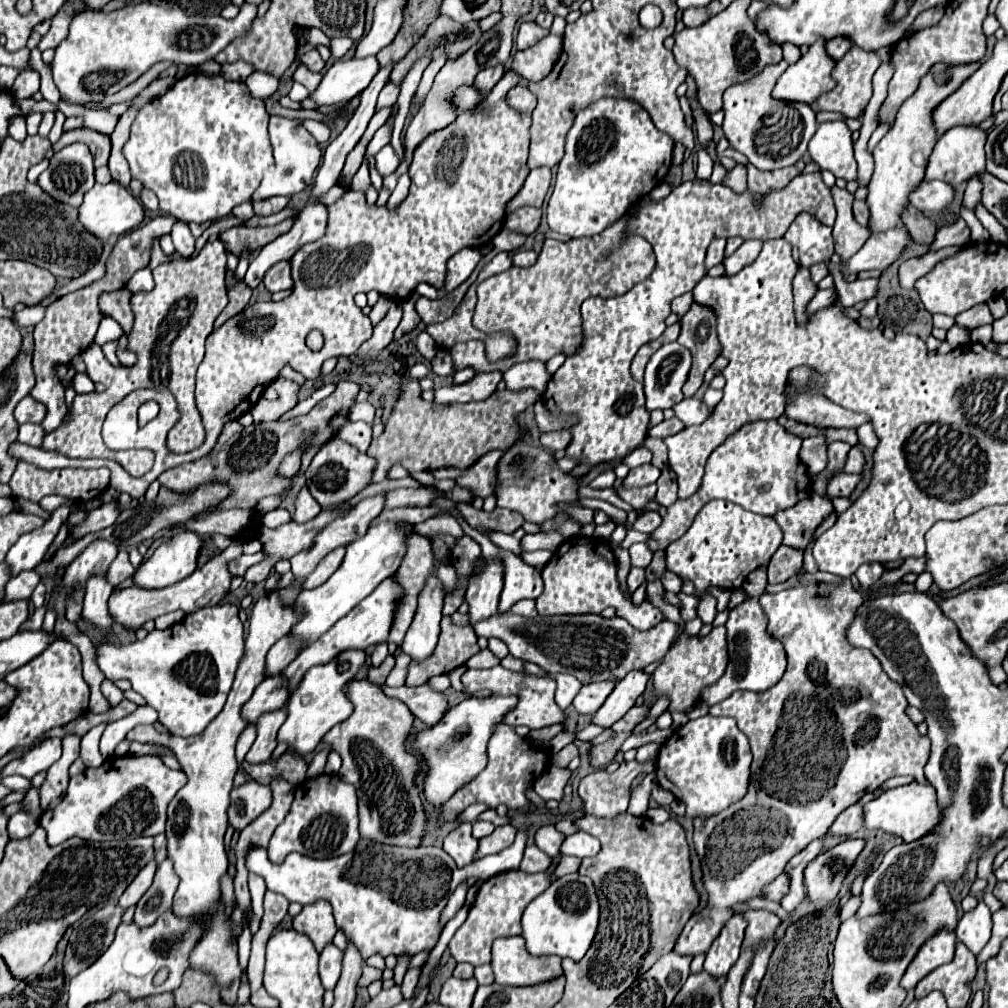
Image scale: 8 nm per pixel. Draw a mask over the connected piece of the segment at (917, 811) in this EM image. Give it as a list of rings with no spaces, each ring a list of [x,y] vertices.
[[[916,782],[882,792],[878,798],[864,804],[862,812],[864,812],[864,826],[868,830],[880,828],[884,832],[904,838],[904,842],[918,840],[920,834],[926,834],[926,830],[938,824],[938,818],[940,818],[940,810],[936,806],[936,790],[932,786],[924,786]]]

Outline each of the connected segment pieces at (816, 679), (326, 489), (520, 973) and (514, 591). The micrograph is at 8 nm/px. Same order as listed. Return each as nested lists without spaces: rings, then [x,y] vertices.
[[[844,580],[840,586],[832,586],[832,584],[826,584],[826,582],[816,582],[816,584],[808,584],[808,586],[796,586],[796,588],[790,588],[790,590],[782,590],[782,592],[776,592],[776,594],[762,594],[760,596],[760,604],[762,604],[762,610],[766,612],[768,616],[768,634],[778,638],[788,654],[788,668],[782,676],[782,680],[762,692],[762,694],[754,694],[754,692],[744,692],[744,690],[738,690],[734,692],[730,698],[726,698],[724,702],[718,704],[720,712],[716,716],[732,716],[736,722],[738,722],[738,728],[748,736],[750,740],[750,746],[752,746],[752,754],[754,754],[754,760],[752,760],[752,778],[750,778],[750,788],[748,788],[748,794],[746,798],[742,798],[742,802],[736,802],[734,806],[730,806],[730,810],[724,810],[722,814],[714,816],[714,818],[696,818],[694,820],[694,848],[698,852],[698,858],[700,858],[700,868],[702,868],[702,880],[704,880],[704,888],[708,892],[708,904],[706,908],[698,914],[698,918],[690,918],[674,946],[674,952],[680,954],[680,956],[698,956],[698,954],[706,954],[708,948],[712,946],[712,942],[718,938],[720,930],[724,928],[724,924],[736,914],[734,912],[734,906],[740,904],[740,902],[746,902],[750,898],[764,898],[762,896],[762,890],[778,876],[784,872],[786,864],[800,852],[804,850],[812,840],[824,836],[830,828],[830,824],[834,822],[834,818],[848,806],[856,804],[866,792],[874,792],[884,780],[892,778],[892,776],[912,776],[916,782],[926,782],[926,776],[924,776],[924,764],[926,764],[926,758],[928,758],[928,738],[926,736],[920,736],[916,726],[912,724],[912,720],[906,716],[906,696],[902,692],[902,686],[898,682],[894,682],[886,672],[884,668],[880,666],[878,658],[870,652],[870,650],[860,650],[860,648],[854,648],[846,642],[846,636],[844,636],[844,630],[846,626],[852,622],[854,618],[854,612],[856,608],[864,602],[864,598],[860,596],[860,592],[856,592],[850,584],[850,580]]]
[[[332,438],[312,458],[312,462],[310,462],[308,470],[306,470],[306,478],[308,478],[306,486],[308,486],[310,494],[314,496],[314,500],[322,508],[328,508],[332,504],[346,502],[346,500],[354,498],[360,490],[364,490],[372,482],[374,468],[376,468],[374,458],[370,458],[368,454],[358,452],[354,446],[350,446],[348,442],[344,442],[340,438]]]
[[[522,936],[496,938],[492,944],[494,982],[508,986],[532,986],[560,976],[558,956],[532,956]]]
[[[438,497],[432,501],[432,506],[436,505],[448,509],[455,516],[465,534],[472,536],[480,546],[482,546],[482,556],[486,560],[500,560],[504,566],[504,588],[500,594],[500,612],[506,612],[514,602],[522,598],[538,598],[544,590],[544,580],[538,568],[526,564],[522,556],[504,550],[496,544],[492,544],[484,534],[470,527],[461,513],[456,511],[457,502],[445,497]]]

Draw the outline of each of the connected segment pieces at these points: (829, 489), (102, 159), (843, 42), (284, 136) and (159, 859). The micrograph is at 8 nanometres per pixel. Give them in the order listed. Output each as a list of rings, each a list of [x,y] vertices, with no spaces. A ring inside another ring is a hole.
[[[857,474],[853,475],[838,475],[828,482],[826,486],[826,494],[832,498],[832,496],[850,496],[850,492],[854,490],[856,482],[861,480],[861,476]]]
[[[78,128],[78,130],[72,130],[72,132],[64,132],[62,138],[52,145],[52,149],[56,153],[64,148],[66,144],[72,144],[72,142],[88,144],[88,148],[90,148],[90,152],[94,156],[94,164],[96,166],[106,166],[108,164],[108,158],[110,158],[110,138],[106,134],[90,130],[90,128]]]
[[[836,36],[836,38],[830,38],[830,40],[828,40],[828,48],[826,48],[826,50],[830,52],[832,58],[840,60],[850,48],[852,48],[852,42],[850,42],[848,38],[840,38],[840,36]]]
[[[270,116],[270,142],[274,148],[274,160],[276,166],[270,174],[266,174],[256,188],[252,200],[264,200],[272,196],[292,196],[302,192],[310,182],[314,180],[316,168],[320,166],[322,152],[318,148],[318,142],[312,138],[312,134],[298,124],[298,120],[288,120],[280,116]]]
[[[164,834],[154,838],[154,852],[156,852],[156,856],[154,856],[156,866],[160,866],[164,862],[164,858],[166,858],[166,838],[164,838]]]

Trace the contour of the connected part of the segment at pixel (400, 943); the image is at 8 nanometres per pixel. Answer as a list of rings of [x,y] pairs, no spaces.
[[[360,840],[356,848],[350,854],[342,854],[336,858],[326,858],[326,860],[316,860],[310,856],[302,856],[298,852],[290,852],[282,864],[274,864],[268,858],[266,848],[252,846],[246,850],[246,868],[266,880],[268,890],[282,894],[290,902],[300,902],[310,904],[316,900],[328,900],[334,908],[334,918],[338,928],[346,932],[346,936],[360,948],[362,956],[368,958],[374,952],[380,952],[382,956],[392,954],[418,954],[420,950],[434,948],[438,942],[438,936],[442,928],[438,926],[438,914],[448,902],[448,896],[452,890],[462,884],[464,880],[476,876],[478,878],[478,862],[468,864],[464,868],[458,868],[456,862],[436,846],[418,846],[418,848],[400,848],[400,846],[386,846],[386,844],[376,844],[368,840]]]

